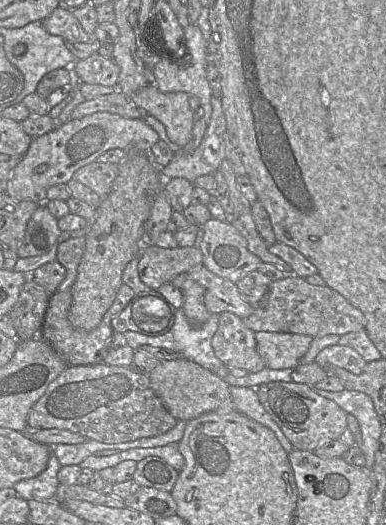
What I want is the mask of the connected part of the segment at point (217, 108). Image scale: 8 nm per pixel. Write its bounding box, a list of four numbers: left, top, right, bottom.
[160,97,226,183]

